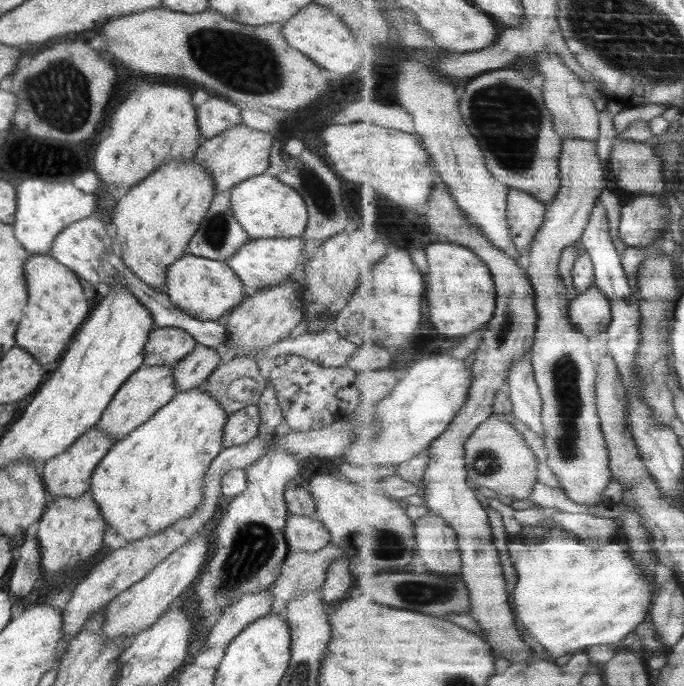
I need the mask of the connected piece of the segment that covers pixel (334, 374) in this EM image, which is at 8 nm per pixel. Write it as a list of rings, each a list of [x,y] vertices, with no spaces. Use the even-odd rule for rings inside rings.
[[[298,356],[274,357],[274,364],[268,381],[275,388],[283,418],[292,431],[330,426],[345,414],[355,412],[362,402],[355,387],[356,372],[347,366],[328,367]]]

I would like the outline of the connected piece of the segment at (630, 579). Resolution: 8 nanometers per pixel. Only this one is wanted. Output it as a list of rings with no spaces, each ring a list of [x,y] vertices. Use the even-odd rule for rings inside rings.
[[[557,527],[552,536],[545,538],[541,544],[528,545],[523,541],[512,542],[508,546],[511,561],[518,569],[520,578],[514,591],[516,611],[529,634],[545,647],[554,660],[587,651],[590,646],[598,644],[616,645],[628,638],[651,615],[653,604],[662,590],[662,585],[654,581],[654,576],[649,576],[639,566],[628,542],[613,542],[604,548],[590,548],[579,536]]]

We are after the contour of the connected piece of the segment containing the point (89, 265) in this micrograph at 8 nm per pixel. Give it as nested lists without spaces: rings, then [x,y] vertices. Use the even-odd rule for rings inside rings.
[[[100,215],[77,220],[66,227],[54,239],[51,251],[49,252],[58,263],[68,267],[76,273],[78,278],[84,278],[96,285],[105,282],[107,285],[123,284],[149,311],[153,316],[154,324],[157,327],[181,328],[193,336],[195,341],[204,347],[229,346],[229,336],[226,327],[214,320],[198,320],[184,314],[179,308],[170,302],[166,293],[148,286],[142,282],[123,262],[118,258],[112,249],[112,239],[106,233],[104,218]]]

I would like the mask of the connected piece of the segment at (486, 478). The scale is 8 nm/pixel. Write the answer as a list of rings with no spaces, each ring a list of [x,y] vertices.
[[[498,414],[493,415],[468,439],[467,469],[469,480],[474,487],[486,486],[504,496],[504,500],[528,498],[538,486],[538,458],[536,452],[528,446],[526,438],[514,428],[512,422]]]

